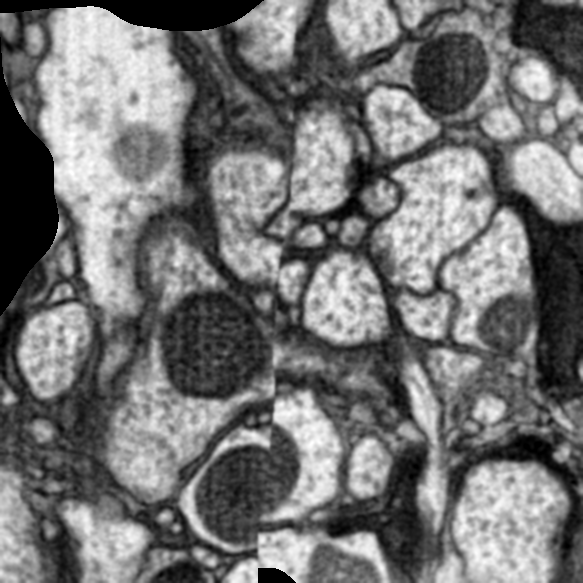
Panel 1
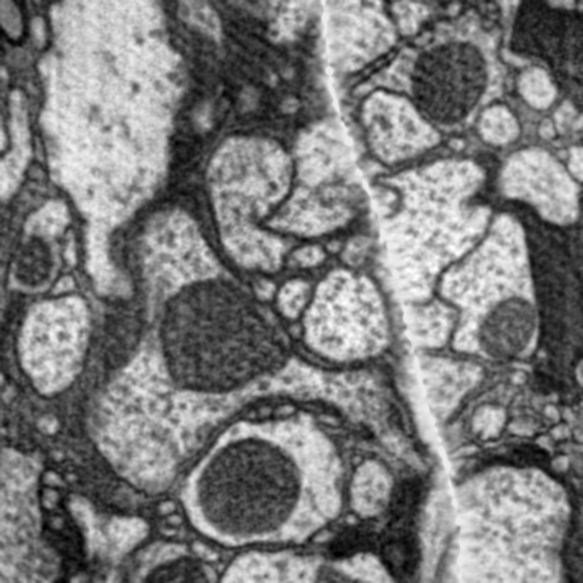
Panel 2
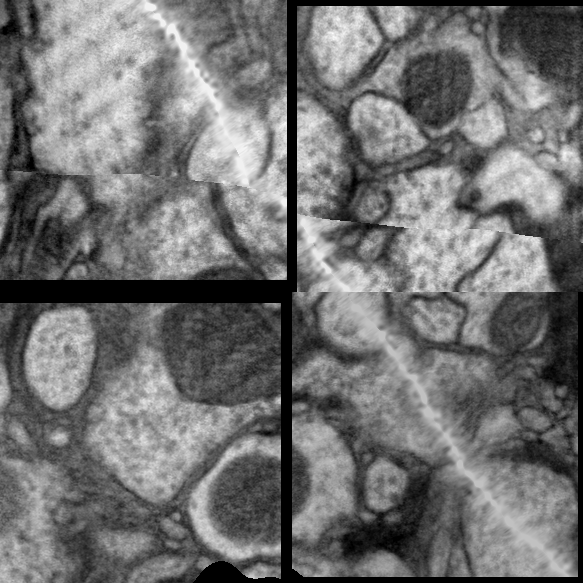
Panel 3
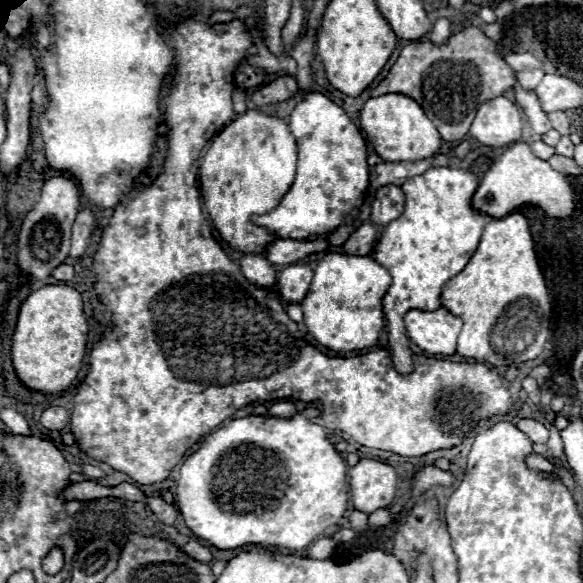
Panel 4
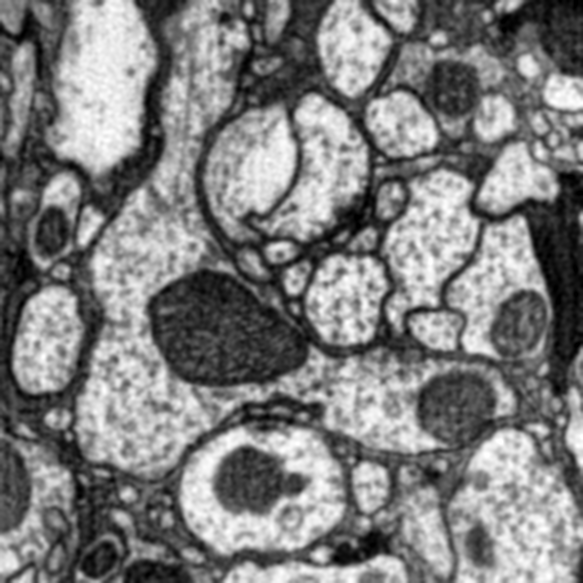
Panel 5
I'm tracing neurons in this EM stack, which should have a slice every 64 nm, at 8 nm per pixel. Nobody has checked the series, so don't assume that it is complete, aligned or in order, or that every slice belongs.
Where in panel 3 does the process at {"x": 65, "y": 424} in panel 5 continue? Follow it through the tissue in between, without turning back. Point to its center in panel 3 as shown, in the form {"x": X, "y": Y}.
{"x": 60, "y": 439}

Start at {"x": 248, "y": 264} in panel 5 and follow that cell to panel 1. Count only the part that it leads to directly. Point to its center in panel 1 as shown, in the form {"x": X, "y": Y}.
{"x": 263, "y": 301}

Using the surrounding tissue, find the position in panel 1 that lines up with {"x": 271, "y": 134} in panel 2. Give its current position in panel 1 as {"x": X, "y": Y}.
{"x": 269, "y": 142}

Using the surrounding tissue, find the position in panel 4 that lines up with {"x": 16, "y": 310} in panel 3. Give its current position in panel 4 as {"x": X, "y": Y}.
{"x": 7, "y": 291}

